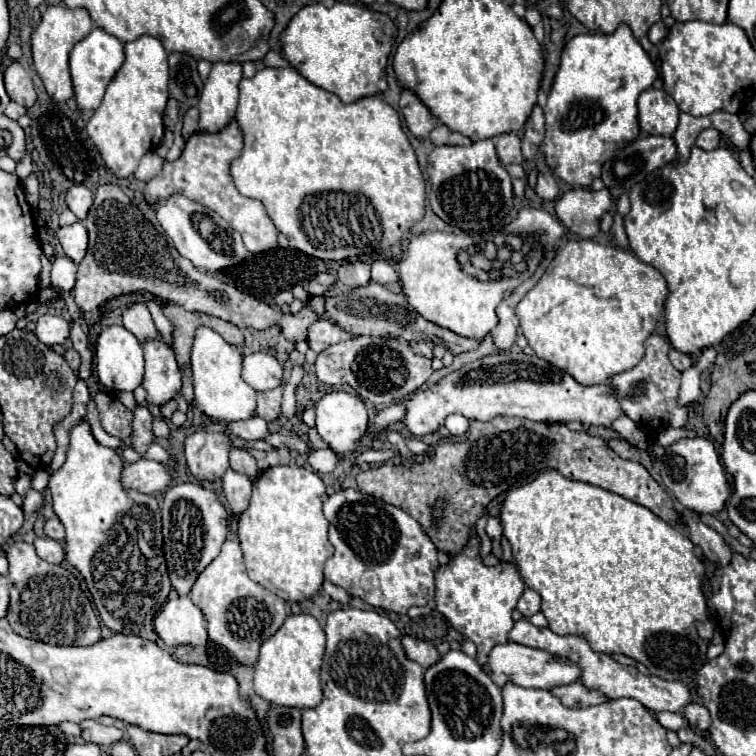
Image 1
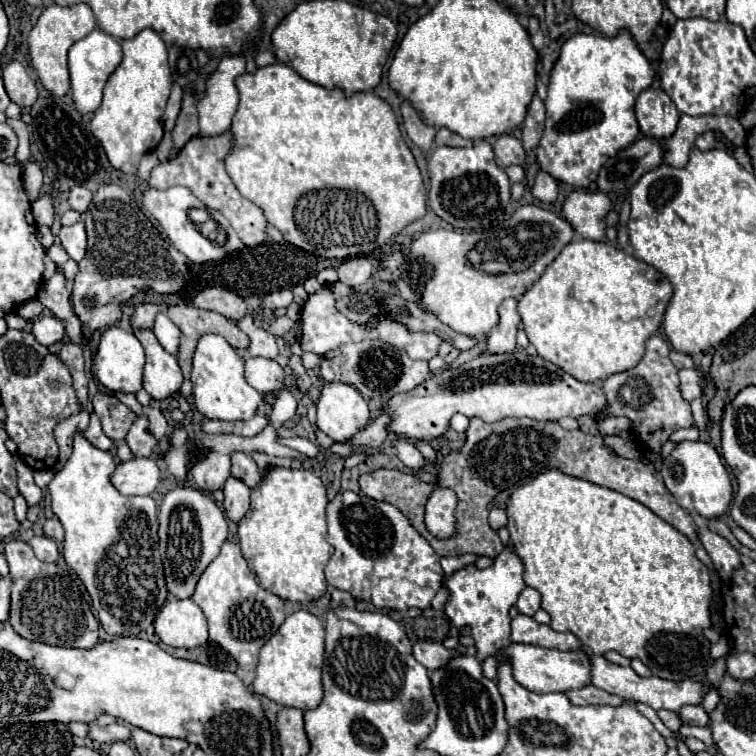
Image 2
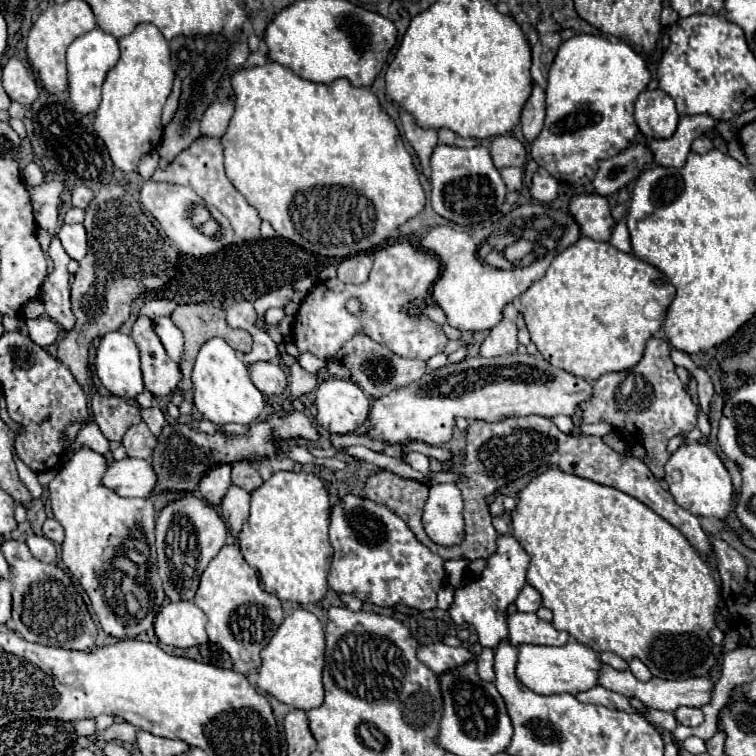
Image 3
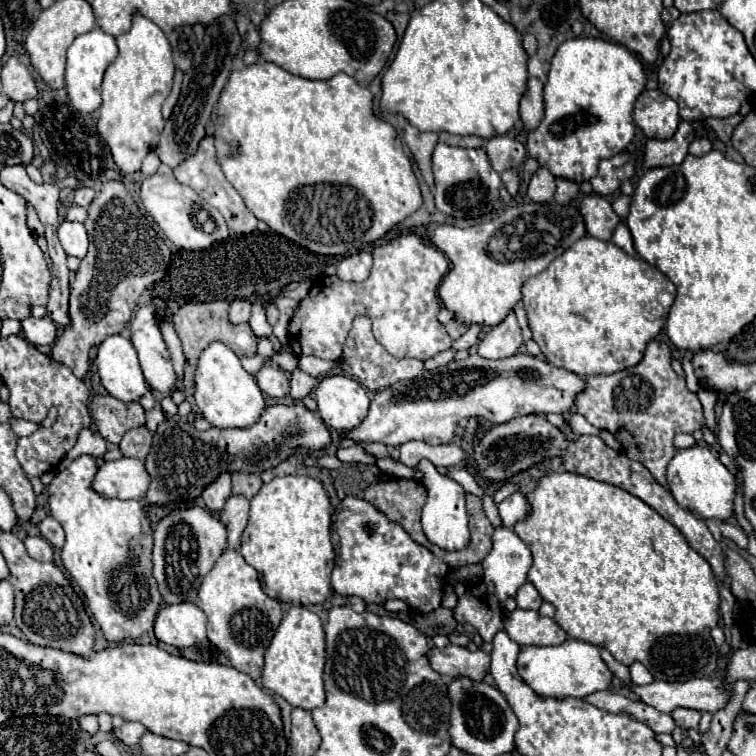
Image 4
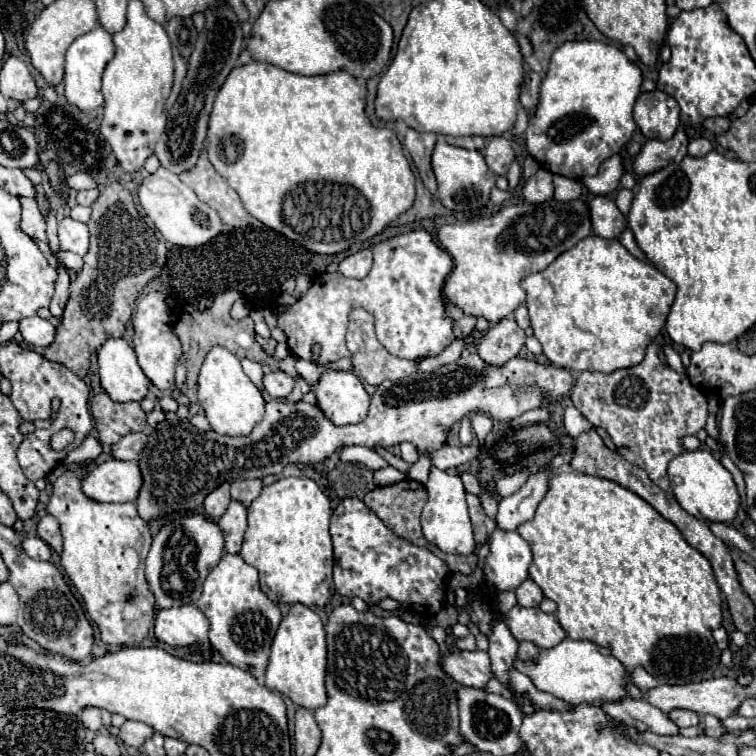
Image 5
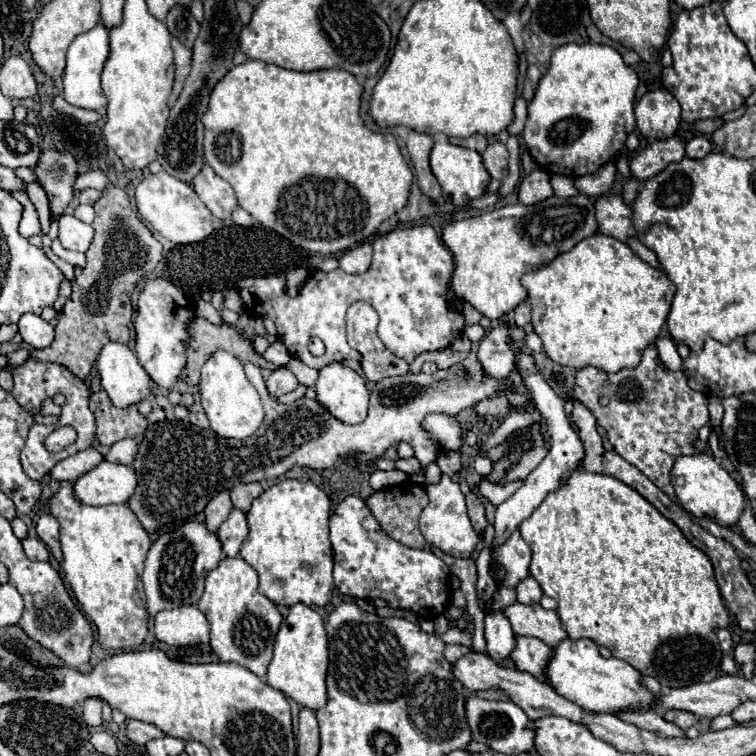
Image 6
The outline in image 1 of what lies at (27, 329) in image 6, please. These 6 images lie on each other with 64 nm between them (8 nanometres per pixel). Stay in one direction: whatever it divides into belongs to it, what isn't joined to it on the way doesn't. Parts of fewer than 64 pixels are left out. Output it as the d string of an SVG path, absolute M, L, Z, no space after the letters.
M44 314L36 322L36 336L46 346L64 344L66 338L70 336L70 322L56 314Z

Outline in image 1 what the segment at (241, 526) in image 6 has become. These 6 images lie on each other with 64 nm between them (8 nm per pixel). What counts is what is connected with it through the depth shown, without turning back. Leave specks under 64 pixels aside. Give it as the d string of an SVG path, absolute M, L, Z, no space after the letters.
M228 468L222 476L222 486L224 486L224 496L230 502L230 512L242 514L244 508L248 508L248 500L252 494L252 480L246 474Z

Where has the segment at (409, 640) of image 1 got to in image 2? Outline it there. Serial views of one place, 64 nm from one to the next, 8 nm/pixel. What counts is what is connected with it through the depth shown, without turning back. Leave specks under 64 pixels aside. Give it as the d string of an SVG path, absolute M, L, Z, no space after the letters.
M414 642L412 644L412 656L426 668L436 670L448 662L448 656L452 656L452 650L446 650L438 642Z

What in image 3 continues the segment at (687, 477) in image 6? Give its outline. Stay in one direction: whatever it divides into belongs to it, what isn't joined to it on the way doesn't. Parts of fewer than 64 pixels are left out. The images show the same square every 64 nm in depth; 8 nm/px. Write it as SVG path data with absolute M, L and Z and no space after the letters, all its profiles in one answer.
M686 442L670 456L670 460L664 466L664 472L666 472L664 480L668 484L670 494L684 510L696 516L720 518L720 520L728 516L732 508L732 496L734 496L732 480L726 466L722 464L722 460L712 448L700 442Z

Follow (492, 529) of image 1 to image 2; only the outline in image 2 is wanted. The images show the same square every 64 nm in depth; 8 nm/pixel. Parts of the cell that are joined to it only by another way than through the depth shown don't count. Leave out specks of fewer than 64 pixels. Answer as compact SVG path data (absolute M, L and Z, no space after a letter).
M492 508L488 522L490 522L490 528L498 532L502 526L506 526L506 512L502 508Z

